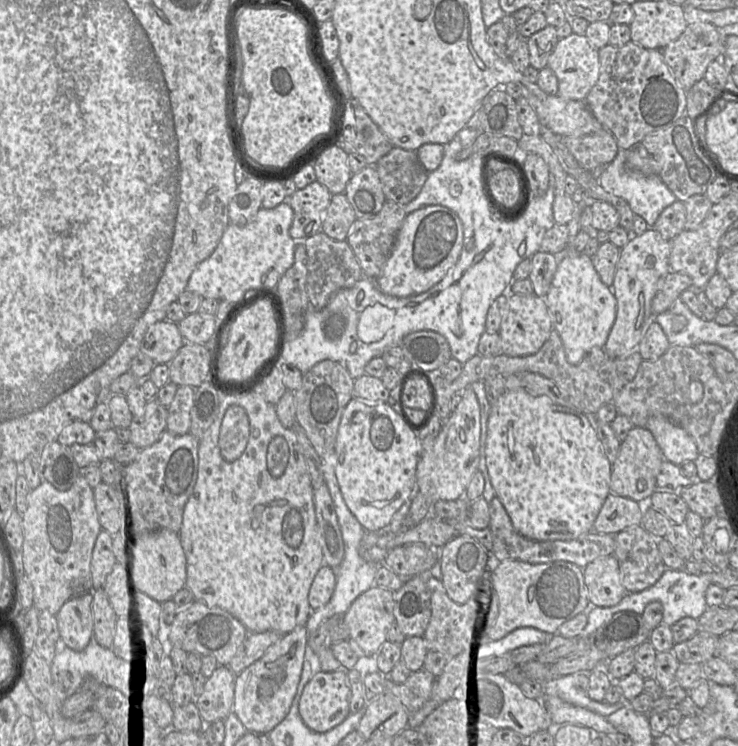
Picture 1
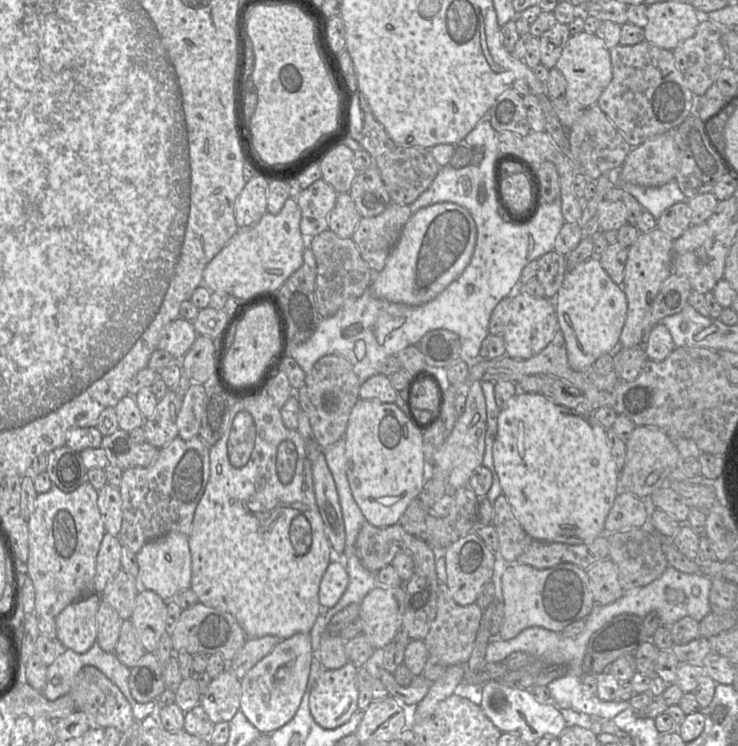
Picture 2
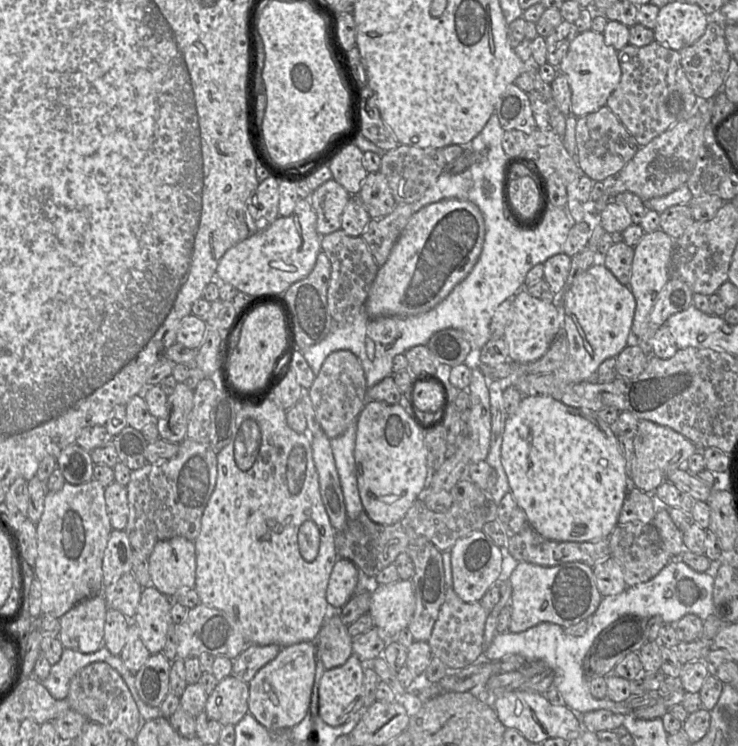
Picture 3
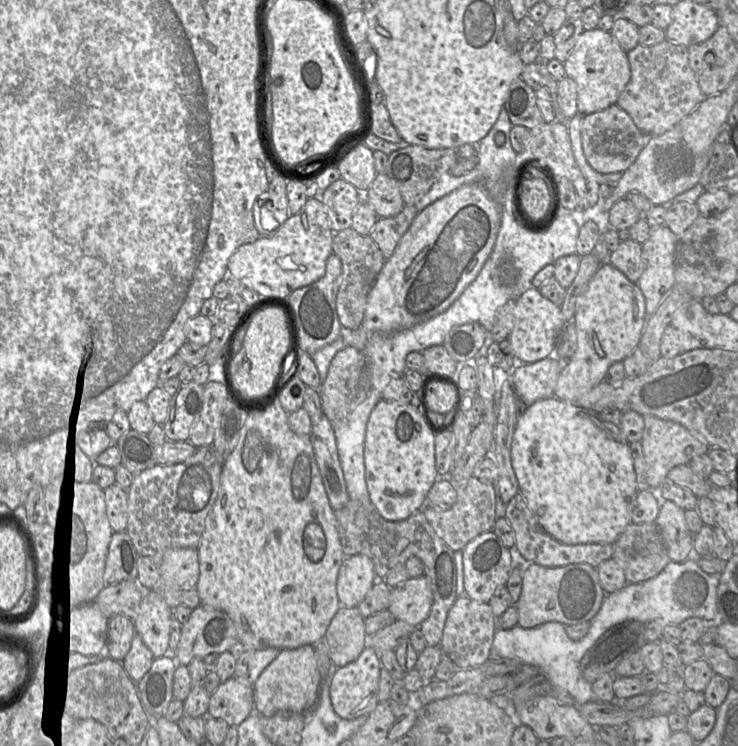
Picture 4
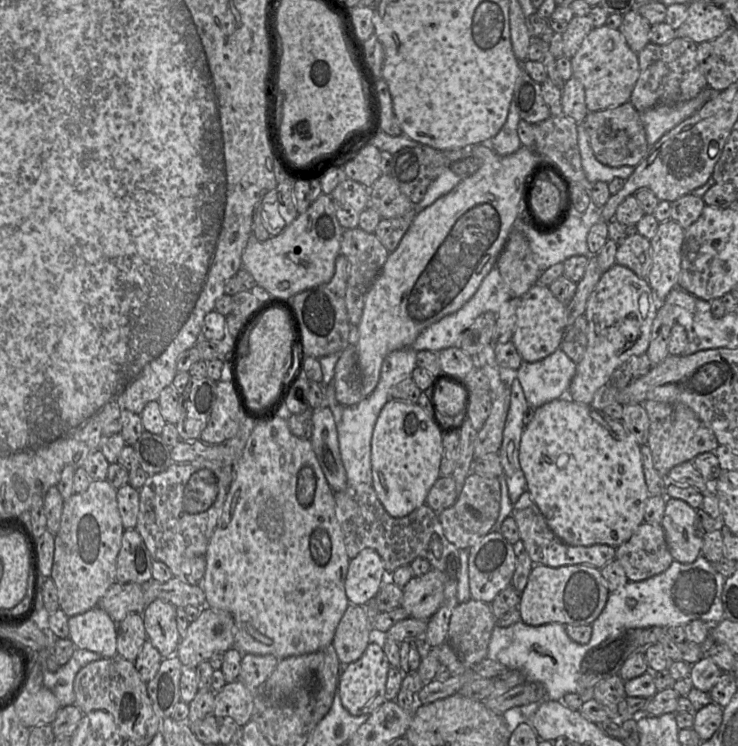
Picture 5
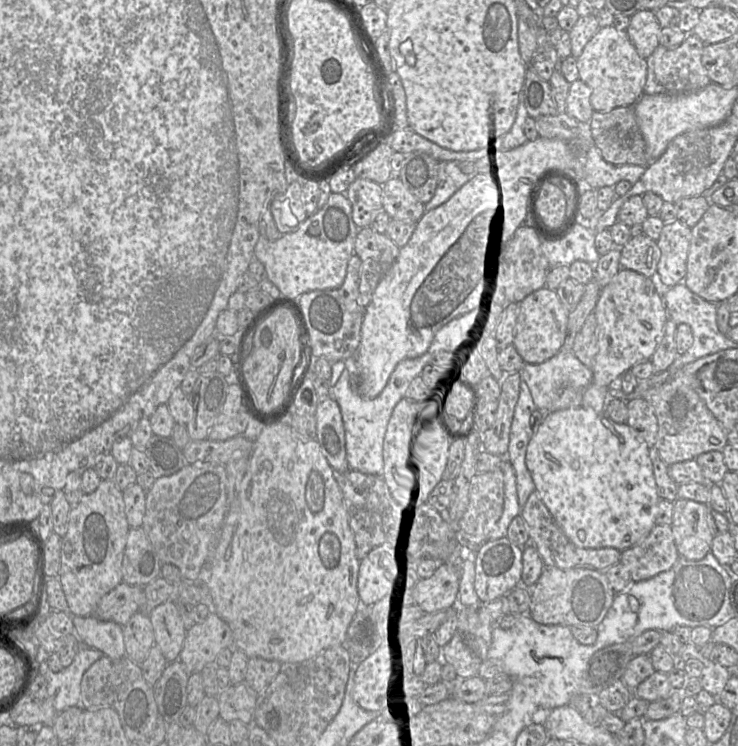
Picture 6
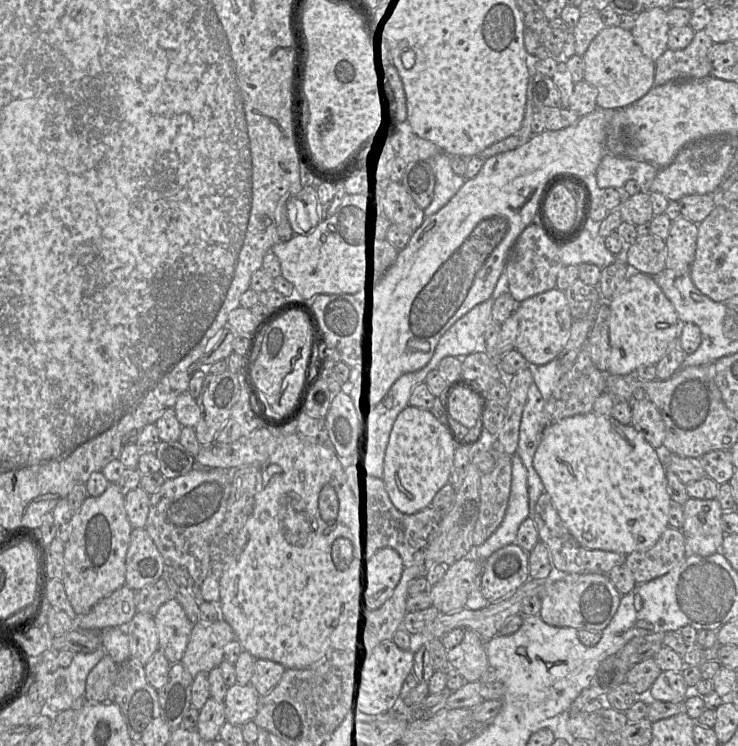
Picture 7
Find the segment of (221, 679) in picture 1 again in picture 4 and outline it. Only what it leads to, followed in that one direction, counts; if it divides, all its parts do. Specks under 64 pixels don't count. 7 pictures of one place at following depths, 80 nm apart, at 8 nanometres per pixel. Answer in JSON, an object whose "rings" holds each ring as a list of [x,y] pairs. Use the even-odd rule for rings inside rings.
{"rings":[[[232,677],[210,695],[207,715],[238,727],[254,710],[253,686]]]}

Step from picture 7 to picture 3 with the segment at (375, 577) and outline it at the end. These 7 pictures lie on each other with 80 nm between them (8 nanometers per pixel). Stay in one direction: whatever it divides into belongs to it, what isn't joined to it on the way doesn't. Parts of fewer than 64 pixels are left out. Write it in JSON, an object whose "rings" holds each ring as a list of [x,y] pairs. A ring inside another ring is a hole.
{"rings":[[[345,558],[335,563],[327,586],[326,599],[330,610],[340,610],[354,595],[358,582],[357,566]]]}

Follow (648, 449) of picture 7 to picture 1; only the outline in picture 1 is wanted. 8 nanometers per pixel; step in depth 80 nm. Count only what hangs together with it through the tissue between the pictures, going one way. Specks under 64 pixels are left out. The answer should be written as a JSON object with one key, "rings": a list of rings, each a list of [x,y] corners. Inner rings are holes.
{"rings":[[[525,389],[508,390],[491,406],[485,446],[485,460],[491,484],[505,507],[516,531],[533,541],[573,540],[593,531],[593,525],[606,498],[611,493],[612,464],[607,459],[597,437],[592,416],[551,401],[547,396],[533,395]]]}

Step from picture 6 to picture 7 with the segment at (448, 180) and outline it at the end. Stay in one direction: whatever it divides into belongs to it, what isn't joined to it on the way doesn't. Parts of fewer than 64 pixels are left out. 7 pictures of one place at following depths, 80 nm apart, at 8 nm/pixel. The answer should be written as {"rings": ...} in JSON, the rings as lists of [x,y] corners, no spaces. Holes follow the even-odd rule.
{"rings":[[[446,152],[437,154],[427,161],[435,170],[436,186],[431,204],[424,209],[426,217],[443,208],[466,182],[466,178],[453,172],[451,156]]]}

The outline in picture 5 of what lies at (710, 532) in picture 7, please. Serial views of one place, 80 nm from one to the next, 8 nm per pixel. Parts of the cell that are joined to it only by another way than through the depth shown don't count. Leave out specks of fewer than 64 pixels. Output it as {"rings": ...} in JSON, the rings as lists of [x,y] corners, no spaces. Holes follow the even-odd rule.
{"rings":[[[676,498],[666,499],[661,526],[674,561],[689,564],[701,555],[703,537],[696,534],[696,514],[696,509],[687,502]]]}

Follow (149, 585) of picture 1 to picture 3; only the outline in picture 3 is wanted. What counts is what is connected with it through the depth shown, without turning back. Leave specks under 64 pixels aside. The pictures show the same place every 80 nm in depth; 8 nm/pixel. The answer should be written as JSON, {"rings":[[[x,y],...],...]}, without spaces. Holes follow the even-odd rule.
{"rings":[[[174,537],[158,542],[149,556],[149,574],[151,586],[169,598],[173,598],[184,589],[194,588],[196,578],[196,548],[194,542],[184,537]]]}

